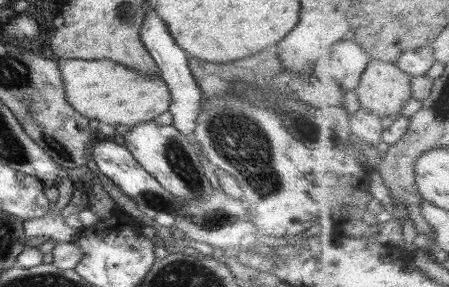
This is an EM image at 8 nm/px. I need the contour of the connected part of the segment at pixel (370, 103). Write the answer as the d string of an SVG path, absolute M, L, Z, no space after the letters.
M371 59L352 101L357 107L397 118L412 99L412 76L397 64Z

